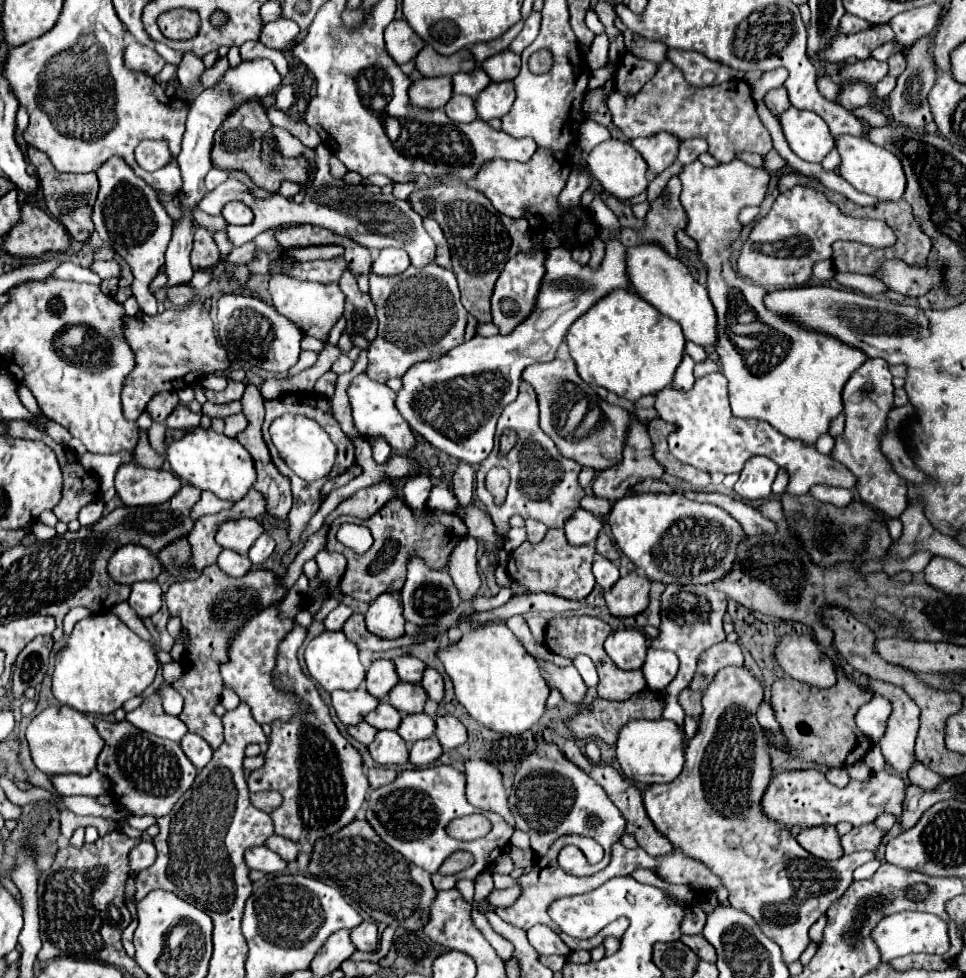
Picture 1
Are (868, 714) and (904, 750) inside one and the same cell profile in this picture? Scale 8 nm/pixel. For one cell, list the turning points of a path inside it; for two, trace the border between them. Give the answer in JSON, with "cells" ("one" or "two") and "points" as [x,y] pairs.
{"cells":"two","points":[[875,696],[883,696],[884,698],[891,700],[893,708],[891,719],[888,720],[884,735],[880,738],[880,740],[878,740],[877,745]]}

